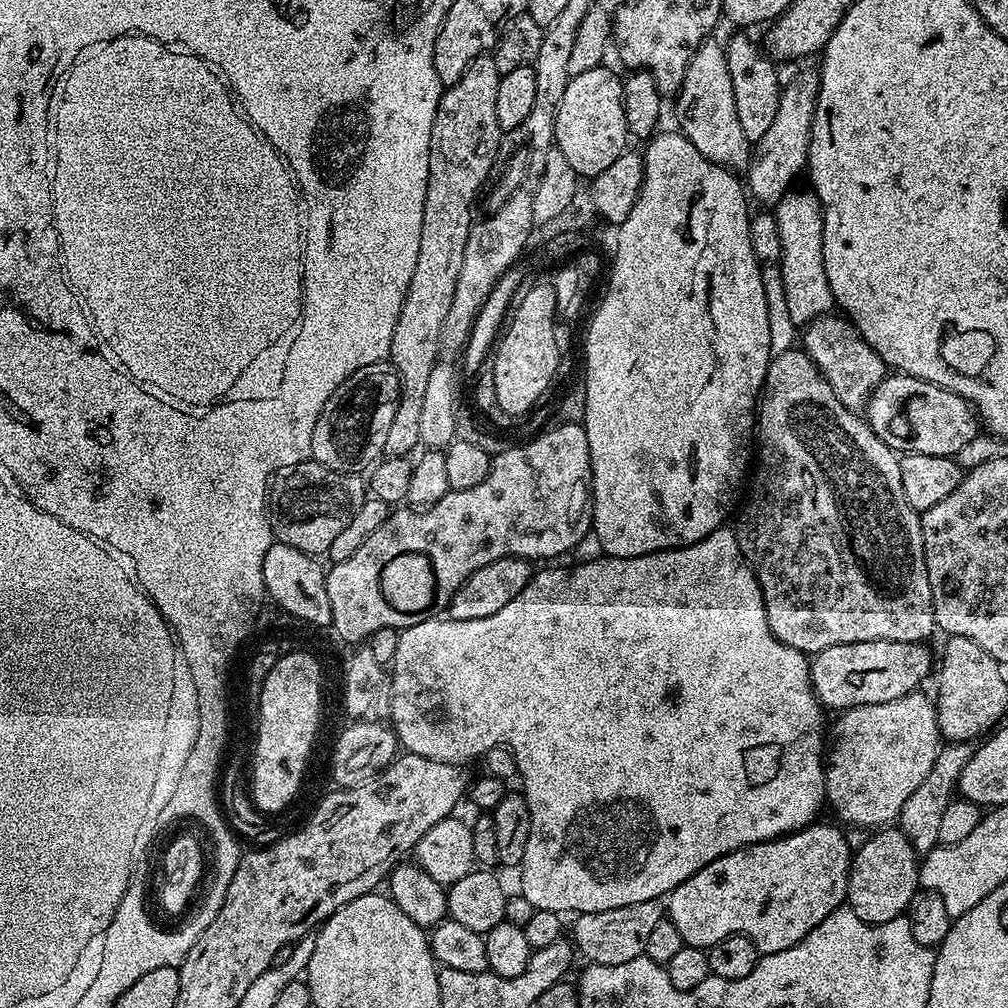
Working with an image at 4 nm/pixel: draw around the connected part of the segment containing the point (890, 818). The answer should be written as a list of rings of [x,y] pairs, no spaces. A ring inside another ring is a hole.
[[[917,690],[894,702],[841,711],[840,721],[833,728],[831,725],[824,794],[827,807],[836,811],[835,819],[841,825],[852,824],[848,826],[860,830],[891,825],[910,794],[918,790],[922,778],[930,774],[930,766],[934,766],[934,758],[942,747],[942,737],[933,697],[922,693]]]

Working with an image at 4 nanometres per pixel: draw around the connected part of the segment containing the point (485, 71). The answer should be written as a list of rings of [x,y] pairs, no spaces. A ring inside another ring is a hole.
[[[495,55],[479,56],[474,58],[474,62],[470,62],[470,66],[466,66],[462,78],[458,78],[454,86],[444,88],[440,94],[438,110],[434,114],[434,126],[430,130],[430,170],[422,214],[422,242],[418,242],[418,262],[406,290],[406,302],[402,302],[398,326],[394,326],[394,338],[390,338],[388,360],[396,367],[400,379],[400,401],[394,419],[390,422],[390,430],[386,433],[384,456],[411,457],[422,444],[419,435],[426,385],[429,383],[430,372],[438,365],[442,356],[440,335],[446,322],[446,314],[450,310],[450,302],[454,298],[454,289],[458,286],[462,258],[466,258],[466,238],[470,238],[478,193],[483,188],[500,149],[502,133],[498,126],[497,99],[501,77]]]

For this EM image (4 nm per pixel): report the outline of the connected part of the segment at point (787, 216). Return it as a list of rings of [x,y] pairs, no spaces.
[[[797,187],[789,190],[787,194],[774,206],[774,215],[777,220],[778,235],[781,238],[781,252],[778,259],[780,266],[780,288],[784,291],[784,308],[788,316],[799,326],[807,326],[811,320],[831,313],[834,308],[830,282],[826,278],[826,266],[822,254],[822,242],[824,241],[824,211],[820,209],[820,199],[816,193],[807,187]]]

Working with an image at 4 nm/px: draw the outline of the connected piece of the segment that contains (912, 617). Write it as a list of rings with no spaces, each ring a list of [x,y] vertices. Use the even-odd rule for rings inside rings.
[[[799,347],[788,348],[785,352],[777,351],[772,357],[772,361],[768,363],[768,372],[764,377],[764,386],[762,395],[758,400],[758,415],[756,417],[756,427],[754,429],[754,445],[756,444],[756,460],[754,456],[754,471],[751,473],[752,493],[748,496],[748,501],[744,504],[744,509],[740,512],[740,517],[734,523],[734,531],[738,538],[738,546],[742,550],[742,554],[748,560],[748,565],[752,567],[752,573],[756,575],[756,580],[760,583],[762,590],[762,598],[764,599],[764,609],[766,610],[766,618],[770,622],[770,630],[776,635],[783,644],[790,646],[794,650],[805,654],[815,654],[826,650],[826,646],[846,646],[850,642],[878,642],[879,640],[893,640],[894,642],[914,642],[915,644],[923,644],[931,641],[932,632],[937,631],[936,619],[934,618],[934,602],[930,594],[930,578],[926,574],[926,562],[924,561],[924,543],[922,542],[922,526],[920,525],[921,513],[915,512],[910,506],[910,502],[906,502],[906,494],[902,490],[902,470],[900,469],[900,456],[890,446],[886,446],[886,442],[879,440],[872,428],[863,419],[860,420],[855,411],[846,406],[842,406],[842,402],[838,398],[838,394],[834,394],[834,390],[826,378],[818,370],[818,366],[808,356],[808,353]]]

